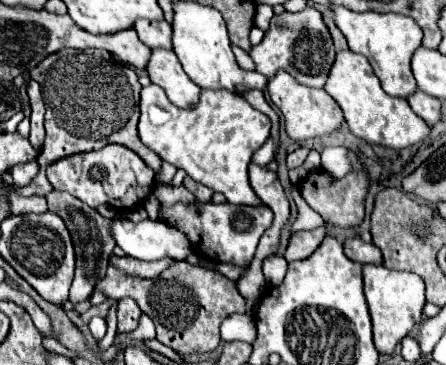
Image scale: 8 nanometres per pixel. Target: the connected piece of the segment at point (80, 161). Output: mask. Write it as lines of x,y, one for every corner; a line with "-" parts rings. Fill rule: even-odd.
108,144
102,150
72,154
64,160
56,160
48,164
46,174
56,190
70,192
92,208
106,204
118,212
142,206
154,190
154,172
144,164
144,160
136,152
120,144

